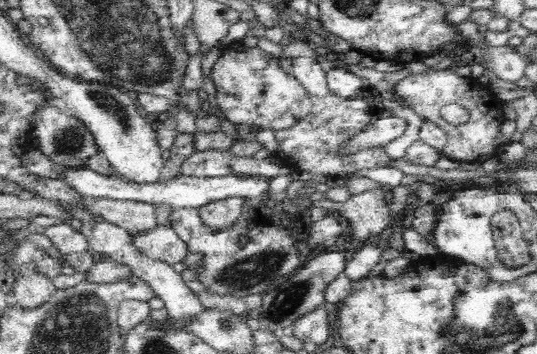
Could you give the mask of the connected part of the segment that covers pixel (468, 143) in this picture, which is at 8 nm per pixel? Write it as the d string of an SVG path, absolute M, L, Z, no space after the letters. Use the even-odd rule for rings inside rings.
M453 69L437 70L428 74L410 74L400 80L393 88L405 100L407 107L413 109L421 118L435 122L447 134L446 144L443 146L442 155L459 163L483 163L489 157L499 155L497 149L505 151L509 143L519 140L517 135L505 140L501 132L504 101L497 99L488 84L481 84L477 78L461 77ZM458 103L469 111L469 119L463 124L450 124L441 117L439 110L443 105Z

